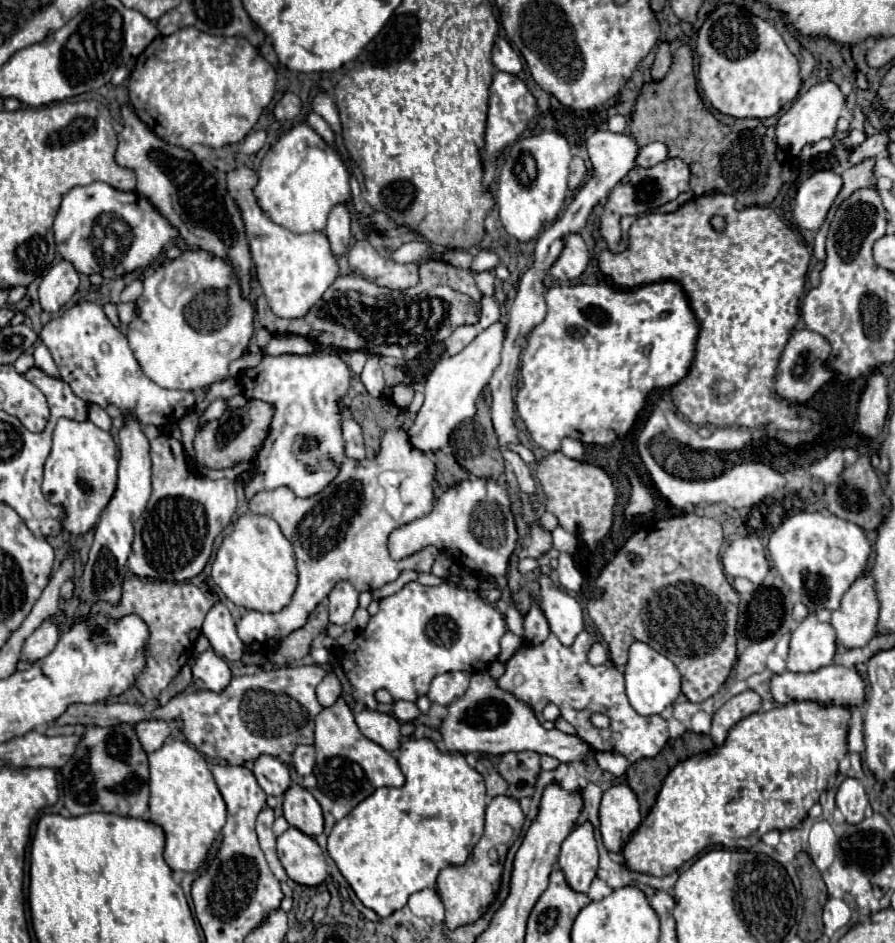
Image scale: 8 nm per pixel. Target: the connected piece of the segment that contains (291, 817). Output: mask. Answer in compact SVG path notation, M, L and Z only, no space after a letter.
M291 785L291 789L285 793L283 801L283 815L289 825L297 827L309 837L317 837L323 833L323 813L317 799L311 795L311 791Z

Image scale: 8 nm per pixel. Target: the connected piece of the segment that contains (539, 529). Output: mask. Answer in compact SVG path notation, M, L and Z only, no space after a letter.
M535 517L533 525L531 525L531 533L529 533L529 545L525 549L521 549L519 557L531 557L531 559L539 559L543 553L553 549L553 541L551 541L551 531L543 529L543 525L539 523L539 517Z

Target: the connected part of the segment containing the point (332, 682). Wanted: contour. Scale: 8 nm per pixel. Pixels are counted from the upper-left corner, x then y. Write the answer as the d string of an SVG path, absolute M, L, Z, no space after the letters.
M329 673L317 687L317 699L323 707L331 707L341 693L341 683L335 673Z

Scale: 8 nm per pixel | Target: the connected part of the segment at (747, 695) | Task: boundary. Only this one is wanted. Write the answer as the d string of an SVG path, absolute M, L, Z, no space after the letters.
M743 691L741 695L735 695L729 701L725 701L713 715L713 723L711 723L711 731L709 731L715 745L721 747L723 741L727 739L729 729L737 721L749 717L751 713L757 713L759 709L761 709L761 699L755 691Z

